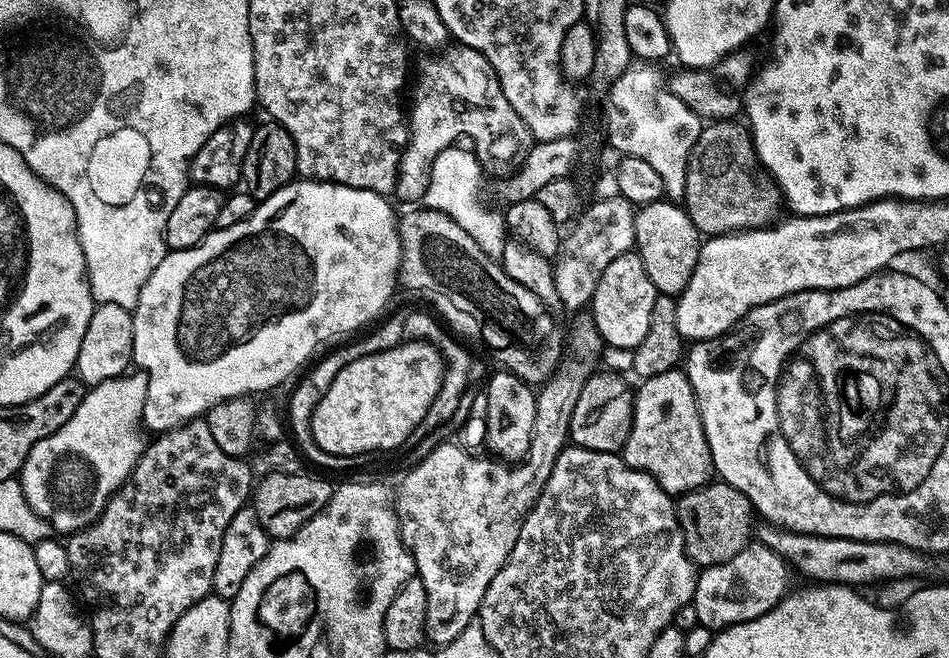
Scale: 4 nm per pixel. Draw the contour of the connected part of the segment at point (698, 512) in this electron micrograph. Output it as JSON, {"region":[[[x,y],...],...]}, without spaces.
{"region":[[[709,482],[693,492],[683,493],[675,501],[676,517],[682,530],[684,549],[697,569],[703,570],[730,562],[734,554],[747,548],[754,536],[752,503],[734,486],[723,482]]]}

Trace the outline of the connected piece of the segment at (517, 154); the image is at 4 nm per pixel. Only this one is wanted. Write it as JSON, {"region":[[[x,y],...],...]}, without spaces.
{"region":[[[455,47],[433,55],[436,56],[433,60],[421,66],[420,77],[416,80],[416,97],[412,100],[412,108],[410,104],[408,142],[400,156],[400,173],[396,176],[394,193],[397,201],[405,200],[408,206],[423,199],[428,180],[432,177],[434,158],[442,150],[453,147],[459,141],[456,140],[459,136],[472,139],[471,147],[477,157],[492,160],[486,164],[491,175],[493,172],[505,178],[513,175],[514,168],[500,160],[509,160],[513,166],[519,165],[534,143],[532,132],[526,122],[522,122],[518,110],[506,102],[506,94],[488,59],[473,48]]]}

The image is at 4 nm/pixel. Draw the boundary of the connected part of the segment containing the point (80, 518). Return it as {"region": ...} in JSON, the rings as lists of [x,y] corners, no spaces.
{"region":[[[139,370],[89,387],[78,410],[70,414],[70,422],[54,430],[54,434],[42,438],[42,442],[30,450],[26,462],[19,470],[18,479],[29,506],[48,521],[57,533],[71,534],[87,528],[106,507],[113,492],[127,480],[146,447],[146,440],[140,437],[140,432],[147,393],[148,377]]]}

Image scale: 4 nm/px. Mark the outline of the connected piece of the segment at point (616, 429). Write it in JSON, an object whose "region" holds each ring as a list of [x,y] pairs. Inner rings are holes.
{"region":[[[597,371],[582,386],[582,394],[574,406],[574,414],[570,418],[568,434],[571,443],[577,448],[589,448],[599,452],[619,453],[624,447],[626,438],[632,429],[632,406],[634,392],[623,375],[607,371]]]}

